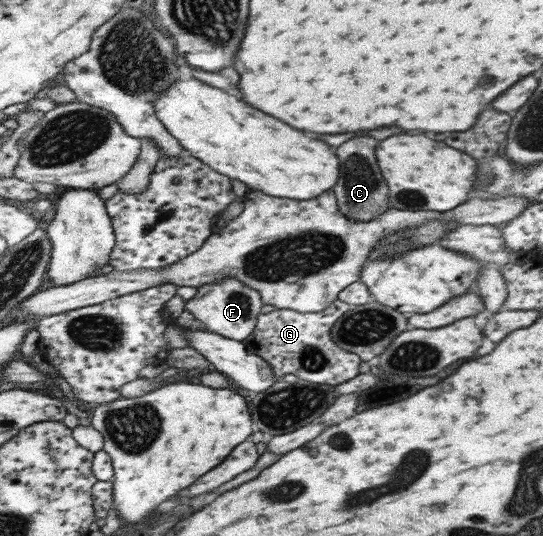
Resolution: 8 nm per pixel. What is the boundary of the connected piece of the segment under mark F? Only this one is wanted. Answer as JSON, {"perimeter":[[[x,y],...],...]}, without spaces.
{"perimeter":[[[222,279],[220,283],[208,283],[197,289],[196,295],[186,304],[186,309],[195,316],[210,332],[214,332],[228,339],[244,341],[250,338],[254,329],[258,327],[258,317],[262,313],[264,302],[260,291],[252,289],[234,279]]]}

